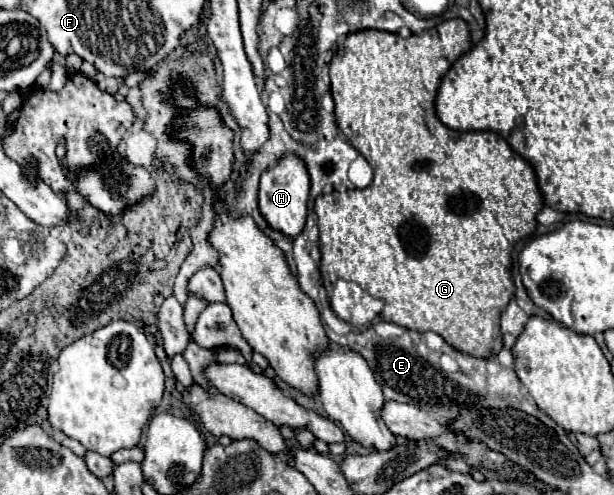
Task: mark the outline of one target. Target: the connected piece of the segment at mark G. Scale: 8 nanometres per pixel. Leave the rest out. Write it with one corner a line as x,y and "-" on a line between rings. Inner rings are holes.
462,19
442,21
434,29
422,31
418,35
410,35
406,39
396,35
396,33
388,33
388,31
364,29
364,31
350,33
338,45
338,49
336,49
332,61
330,61
330,81
332,81
330,83
330,93
332,93
332,99
334,99
334,105
336,105
334,107
336,125
346,135
350,145
372,165
374,181
372,181
370,187
360,189
360,191
344,191
344,193
330,193
330,195
316,197
314,211
318,215
318,231
320,231
320,253
322,253
320,269
330,279
354,281
366,293
370,293
372,297
382,299
382,303
386,303
386,305
382,307
380,315
376,315
374,321
382,317
382,321
396,323
400,327
406,327
406,329
412,329
412,331
418,331
418,333
434,331
440,337
444,337
444,341
448,345
452,345
456,351
468,353
472,357
490,359
490,357
498,355
498,351
502,349
500,315
508,307
508,303
510,303
510,299
514,295
514,283
512,283
512,277
510,277
510,255
512,255
512,249
514,249
516,241
520,241
522,237
527,237
534,233
534,229
538,225
536,223
536,215
544,207
544,203
542,203
540,189
536,185
534,169
516,151
512,151
510,145
498,133
494,133
494,131
466,131
466,133
454,131
454,129
446,127
444,123
440,123
440,119
436,117
434,97
436,97
436,89
440,85
440,79
448,71
448,67
460,55
464,55
470,47
472,45
470,45
468,25

